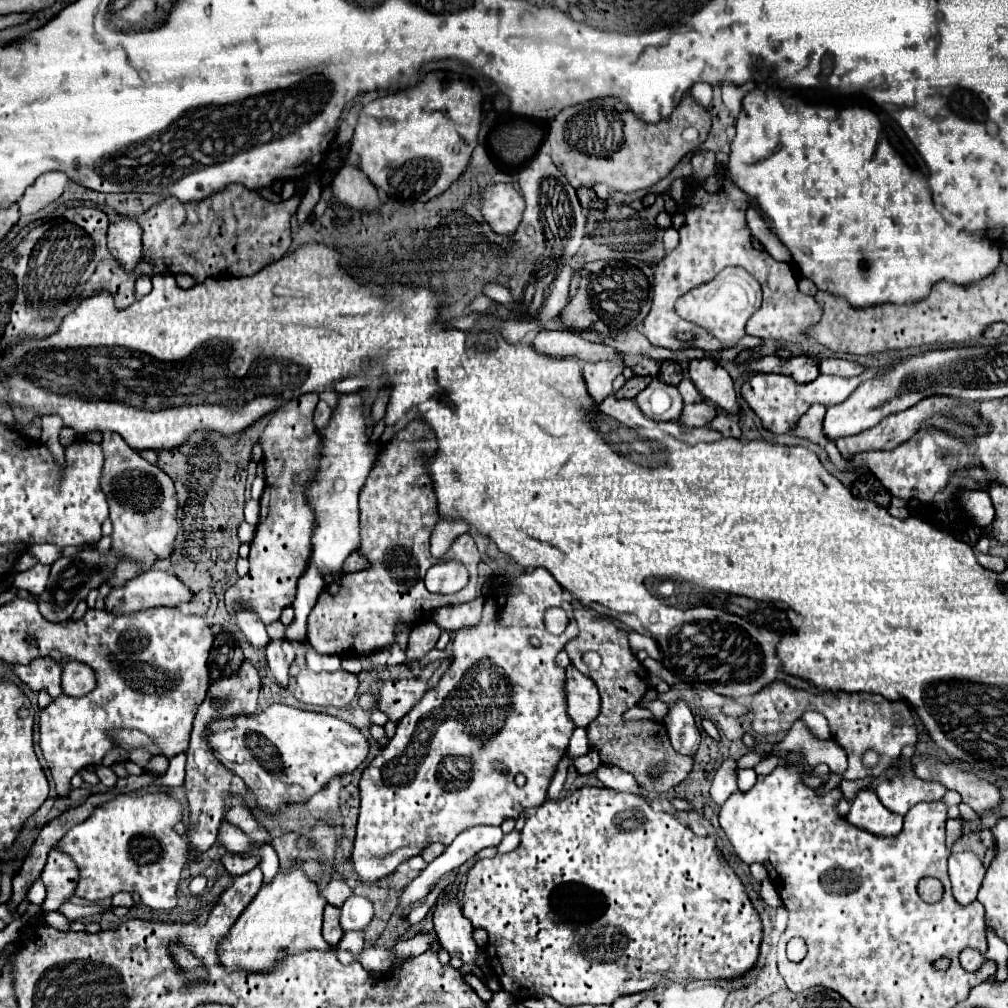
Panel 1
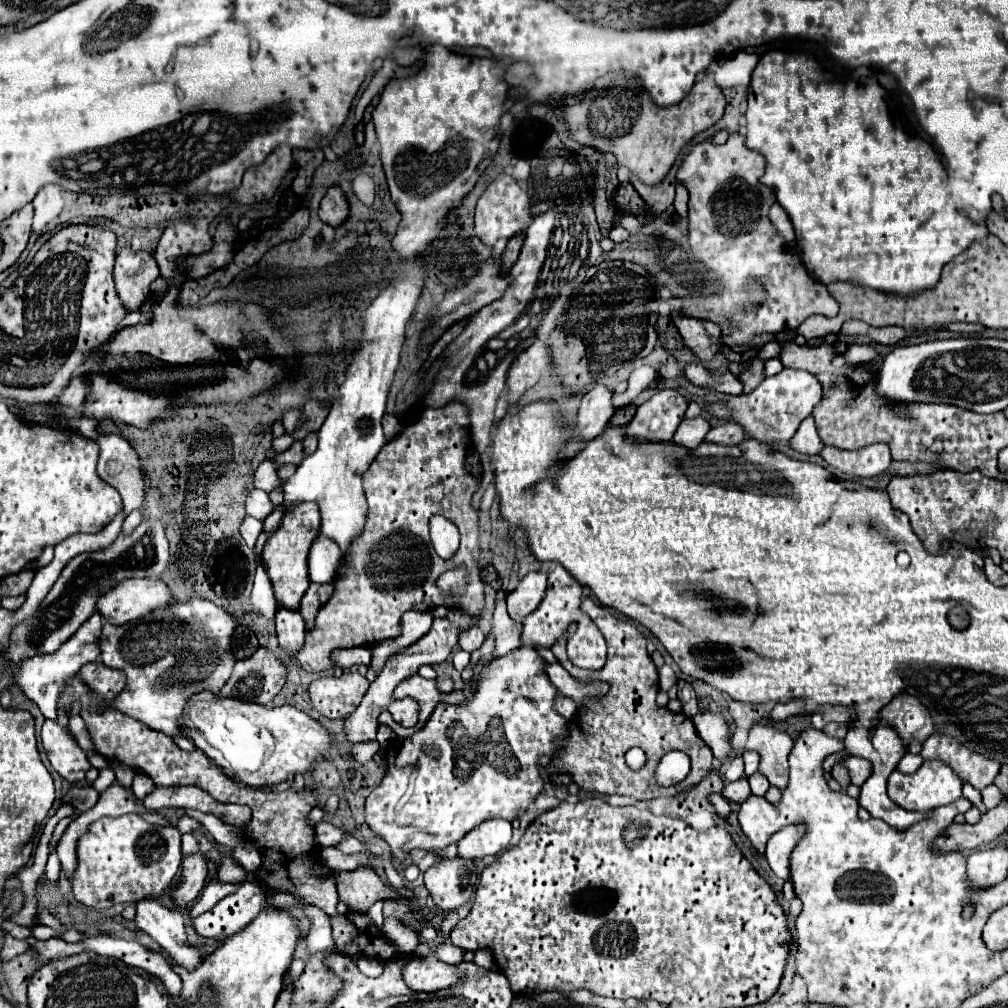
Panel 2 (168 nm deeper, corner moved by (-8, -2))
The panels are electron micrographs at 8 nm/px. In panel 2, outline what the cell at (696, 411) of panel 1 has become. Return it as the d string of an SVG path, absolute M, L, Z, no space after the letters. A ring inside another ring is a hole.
M700 416L692 418L692 420L682 420L682 424L678 426L672 442L680 444L684 448L696 448L704 440L708 430L710 430L710 424Z

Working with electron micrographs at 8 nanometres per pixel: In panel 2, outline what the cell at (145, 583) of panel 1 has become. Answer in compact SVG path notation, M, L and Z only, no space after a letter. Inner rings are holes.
M124 580L108 596L100 596L96 612L110 624L124 624L168 606L172 594L162 580Z

